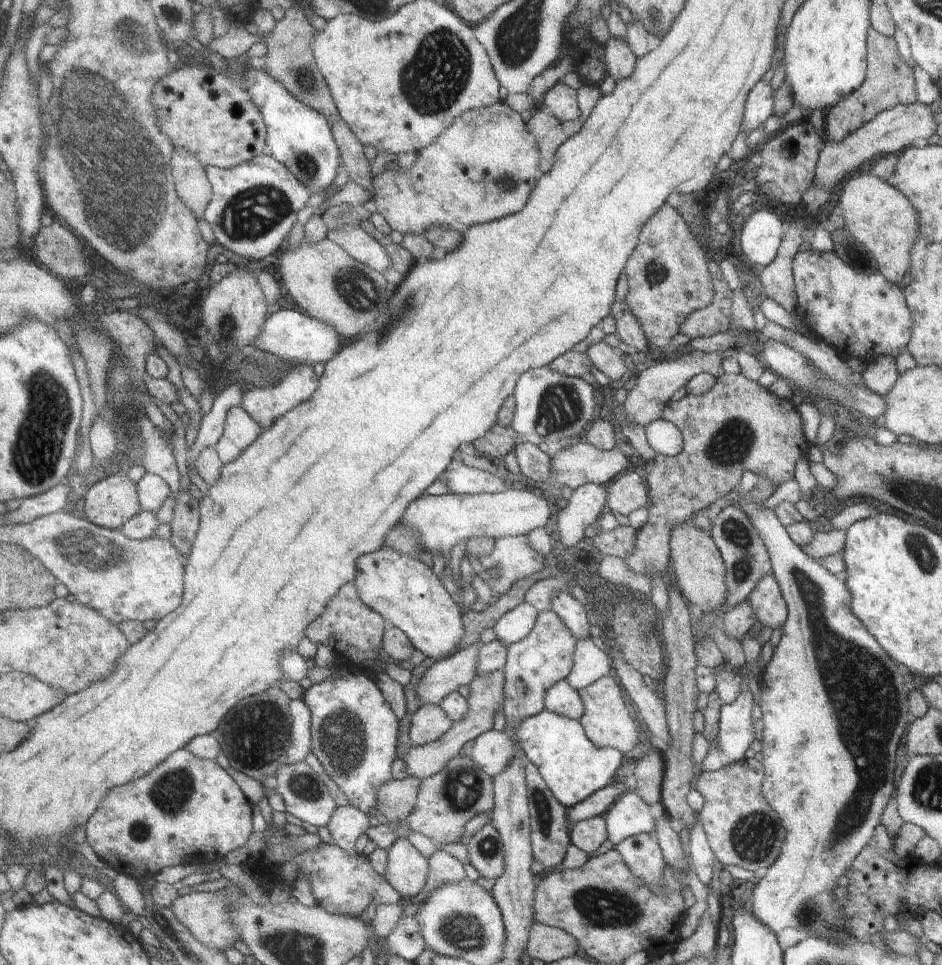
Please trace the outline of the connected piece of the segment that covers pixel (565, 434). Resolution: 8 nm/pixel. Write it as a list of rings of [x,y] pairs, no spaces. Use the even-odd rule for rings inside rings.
[[[538,367],[524,373],[514,393],[515,418],[511,428],[517,432],[517,442],[513,452],[521,444],[540,445],[561,442],[561,440],[583,440],[590,425],[601,416],[599,411],[599,388],[585,382],[583,378],[563,376],[553,368]]]

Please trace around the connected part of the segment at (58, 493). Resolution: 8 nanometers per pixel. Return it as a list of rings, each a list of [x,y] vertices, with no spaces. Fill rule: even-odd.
[[[63,483],[41,496],[27,498],[19,510],[9,512],[5,524],[30,523],[51,513],[58,513],[69,507],[69,492],[71,487]]]

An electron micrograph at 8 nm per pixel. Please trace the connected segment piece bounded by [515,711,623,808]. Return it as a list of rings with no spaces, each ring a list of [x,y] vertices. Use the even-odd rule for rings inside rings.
[[[544,711],[525,718],[523,724],[515,728],[515,734],[527,759],[539,768],[555,798],[566,808],[572,808],[588,800],[597,790],[613,785],[613,777],[623,764],[621,751],[595,746],[579,721],[553,712]]]

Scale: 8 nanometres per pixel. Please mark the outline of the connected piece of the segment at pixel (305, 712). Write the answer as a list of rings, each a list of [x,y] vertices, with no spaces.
[[[291,700],[291,743],[286,764],[305,762],[311,752],[311,712],[304,700]]]

